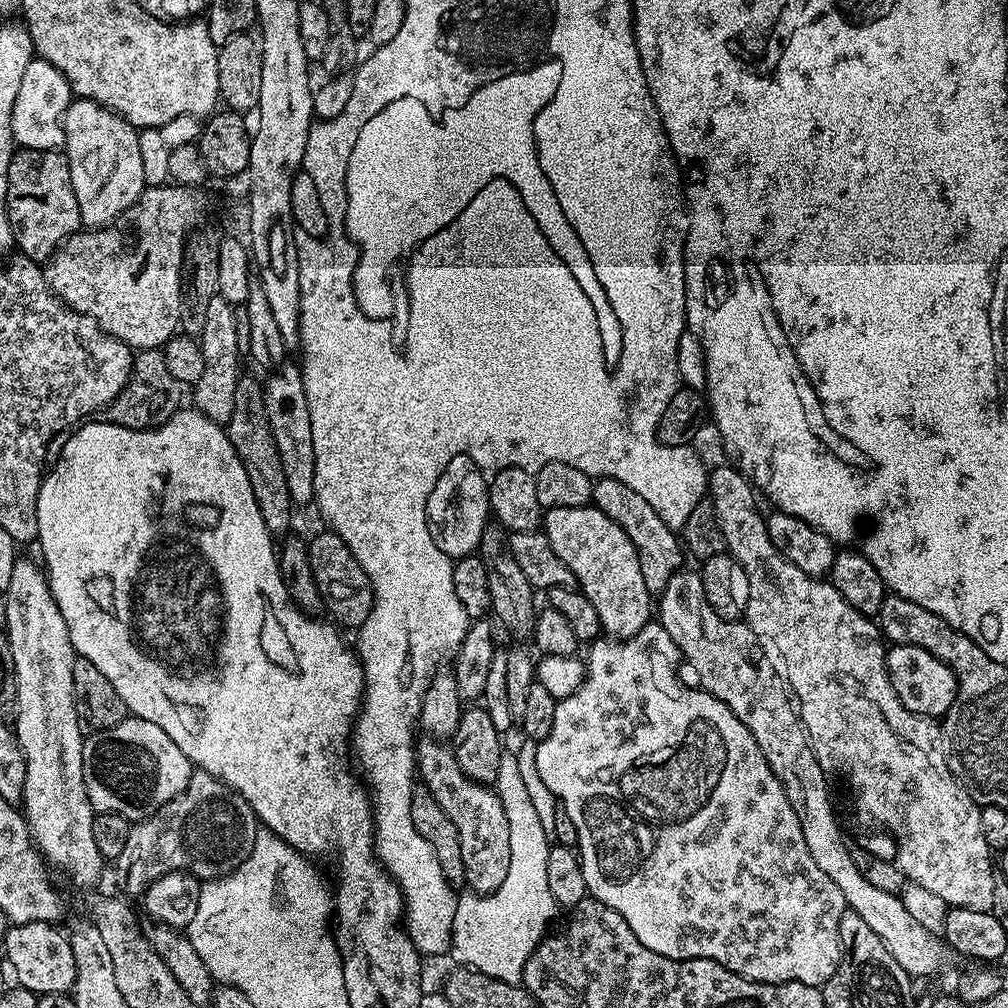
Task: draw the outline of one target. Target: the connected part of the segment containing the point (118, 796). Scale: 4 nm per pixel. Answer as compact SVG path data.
M131 714L125 716L122 722L118 722L118 726L110 726L110 730L93 732L84 737L84 745L82 746L82 778L86 782L86 794L92 803L93 813L113 812L122 818L126 818L129 822L144 820L146 817L154 815L162 806L166 806L174 798L178 798L178 794L182 794L186 790L188 780L192 777L193 771L194 765L186 758L186 754L182 754L182 750L178 750L178 745L172 741L170 734L166 734L166 730L162 730L162 726L154 726L154 722L146 722L142 718Z

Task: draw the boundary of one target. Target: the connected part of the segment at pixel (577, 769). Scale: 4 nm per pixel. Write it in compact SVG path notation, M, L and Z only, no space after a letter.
M648 623L628 640L601 638L591 641L587 648L582 686L578 686L574 694L556 701L554 726L550 726L550 734L535 745L535 758L539 777L556 796L563 815L568 815L580 839L578 855L582 874L586 874L588 896L610 906L610 910L618 910L618 914L626 918L626 926L634 930L638 942L654 950L654 954L675 960L713 960L742 978L763 984L802 982L824 985L838 970L842 955L840 923L846 911L842 890L834 886L833 880L815 864L810 850L806 850L806 838L802 838L798 814L794 814L786 790L782 790L758 742L754 742L754 734L750 734L750 730L746 730L746 726L742 726L742 722L738 722L736 715L718 698L699 686L691 688L680 681L676 673L676 644L660 623Z

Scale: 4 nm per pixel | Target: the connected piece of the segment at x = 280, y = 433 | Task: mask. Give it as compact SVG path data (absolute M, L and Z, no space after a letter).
M285 362L271 373L267 381L263 381L264 405L266 418L270 418L270 434L274 434L274 446L278 446L278 458L282 458L282 474L286 474L286 487L290 489L293 505L311 505L314 494L314 434L310 430L310 406L306 402L306 390L303 388L301 369Z

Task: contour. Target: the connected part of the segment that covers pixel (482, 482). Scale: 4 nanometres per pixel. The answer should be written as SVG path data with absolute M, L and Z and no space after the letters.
M469 456L450 458L450 462L446 462L446 470L442 470L438 482L434 482L434 490L430 490L426 514L430 534L445 554L453 558L473 555L479 549L485 528L490 524L485 469Z

